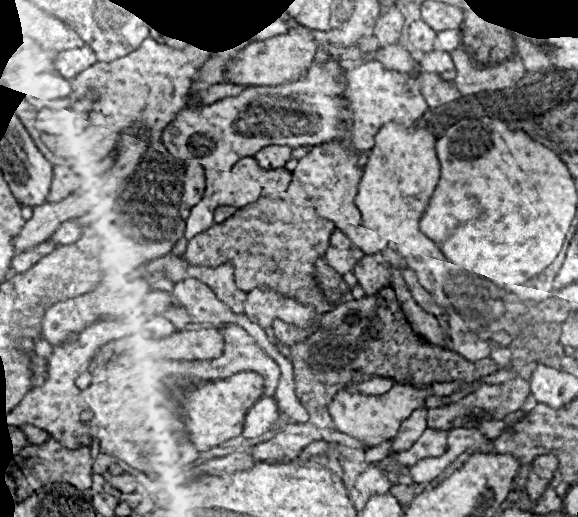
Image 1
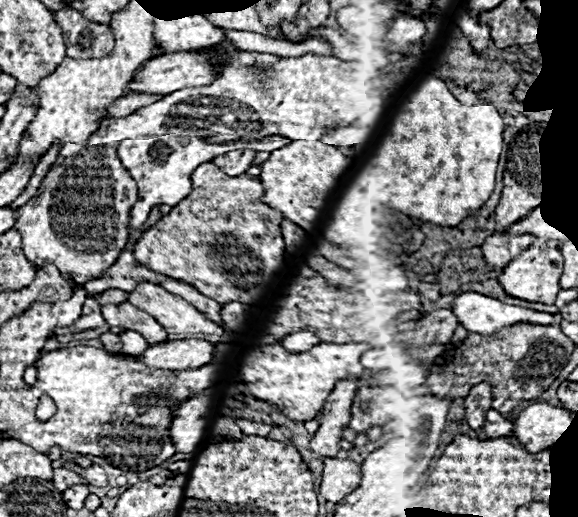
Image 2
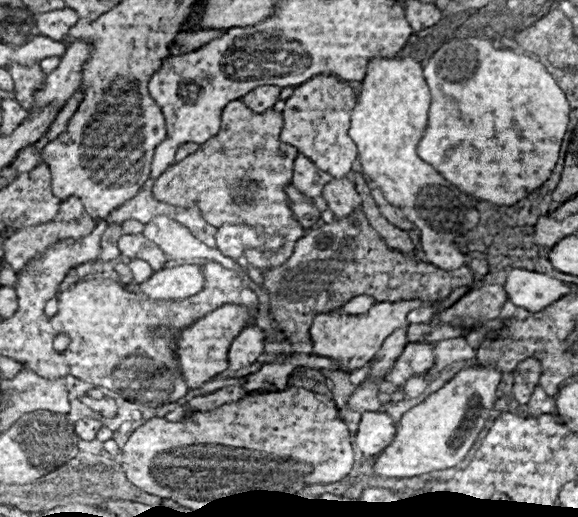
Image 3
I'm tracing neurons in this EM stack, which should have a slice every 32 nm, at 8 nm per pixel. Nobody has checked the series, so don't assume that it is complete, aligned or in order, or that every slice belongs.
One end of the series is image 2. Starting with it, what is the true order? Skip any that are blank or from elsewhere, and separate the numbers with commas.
2, 3, 1

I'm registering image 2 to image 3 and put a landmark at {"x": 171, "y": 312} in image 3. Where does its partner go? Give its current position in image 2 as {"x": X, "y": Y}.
{"x": 166, "y": 383}

